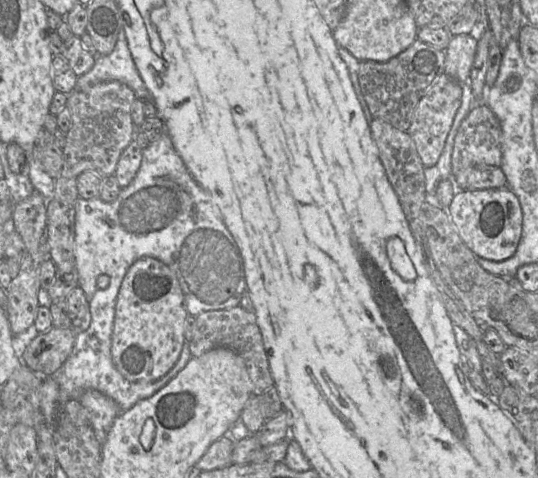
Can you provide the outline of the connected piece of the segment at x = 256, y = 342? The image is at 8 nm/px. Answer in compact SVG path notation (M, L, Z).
M237 306L231 309L206 311L196 317L194 335L189 343L191 356L196 358L219 347L232 350L244 360L252 382L253 396L261 396L274 386L262 335L253 311Z

